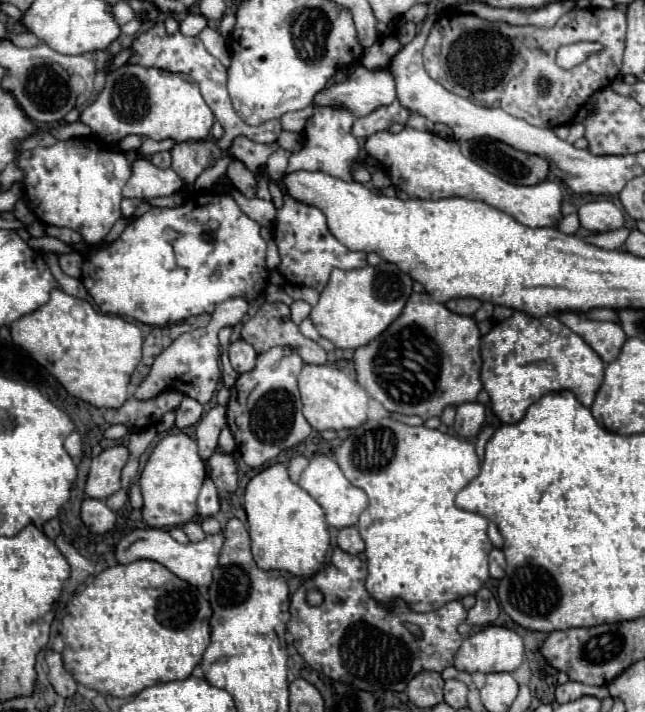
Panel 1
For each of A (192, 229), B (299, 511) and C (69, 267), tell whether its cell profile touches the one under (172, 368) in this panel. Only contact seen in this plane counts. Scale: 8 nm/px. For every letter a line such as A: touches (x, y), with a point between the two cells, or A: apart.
A: touches (232, 298)
B: apart
C: apart

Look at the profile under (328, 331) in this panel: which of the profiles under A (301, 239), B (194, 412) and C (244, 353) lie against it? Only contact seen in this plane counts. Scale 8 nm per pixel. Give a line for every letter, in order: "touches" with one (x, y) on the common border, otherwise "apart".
A: touches (343, 269)
B: apart
C: apart

